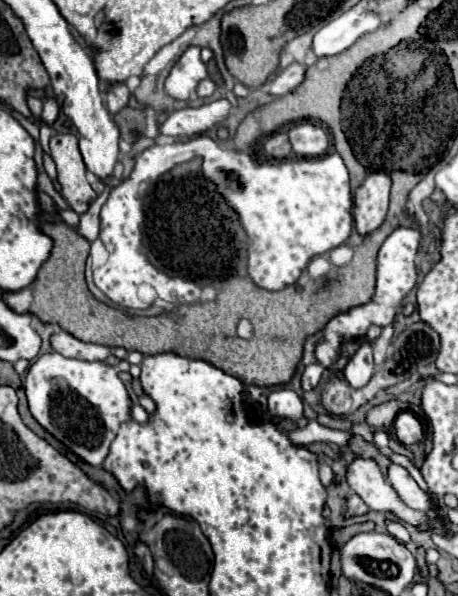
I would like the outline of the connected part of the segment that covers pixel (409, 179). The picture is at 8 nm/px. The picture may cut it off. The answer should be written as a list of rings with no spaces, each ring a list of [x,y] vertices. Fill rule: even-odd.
[[[396,172],[394,190],[390,196],[390,210],[384,224],[376,232],[372,232],[372,236],[366,238],[360,238],[356,232],[350,234],[348,246],[354,250],[354,258],[342,268],[332,268],[328,276],[330,282],[328,288],[322,288],[324,282],[314,282],[308,276],[308,272],[304,272],[296,284],[286,286],[284,290],[278,292],[262,290],[252,280],[244,280],[244,276],[232,276],[232,280],[224,280],[224,276],[220,276],[220,288],[236,288],[236,292],[224,292],[224,296],[216,296],[214,302],[190,304],[188,330],[184,324],[180,324],[178,318],[168,318],[162,314],[152,318],[128,316],[124,310],[110,308],[100,300],[96,300],[84,280],[90,242],[62,220],[54,224],[42,224],[40,228],[54,240],[54,248],[46,264],[40,268],[38,278],[30,284],[30,290],[34,292],[30,312],[38,316],[42,322],[58,322],[66,332],[70,332],[82,342],[104,344],[110,348],[122,346],[128,352],[136,350],[142,352],[144,356],[160,352],[176,352],[188,358],[208,360],[220,370],[240,378],[244,384],[256,384],[256,386],[288,384],[302,360],[306,336],[322,332],[334,316],[348,312],[350,308],[368,304],[370,298],[374,296],[376,254],[380,250],[380,244],[392,234],[394,228],[406,224],[408,194],[424,176],[426,172],[418,174]],[[240,318],[248,318],[254,326],[254,332],[248,340],[240,338],[236,334],[236,328],[232,328],[232,324],[238,324]]]

